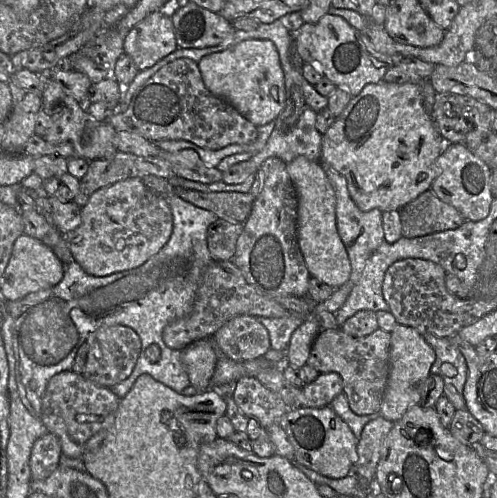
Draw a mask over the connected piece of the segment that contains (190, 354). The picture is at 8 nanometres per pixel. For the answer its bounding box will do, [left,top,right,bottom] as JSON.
[181,338,218,393]

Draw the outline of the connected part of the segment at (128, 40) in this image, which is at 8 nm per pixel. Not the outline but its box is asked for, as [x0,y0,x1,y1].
[124,11,177,71]

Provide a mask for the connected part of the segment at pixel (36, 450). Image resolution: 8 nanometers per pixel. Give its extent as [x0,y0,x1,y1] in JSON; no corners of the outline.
[30,433,61,480]

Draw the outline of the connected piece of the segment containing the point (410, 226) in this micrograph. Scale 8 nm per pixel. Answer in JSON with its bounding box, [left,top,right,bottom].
[399,190,466,238]

